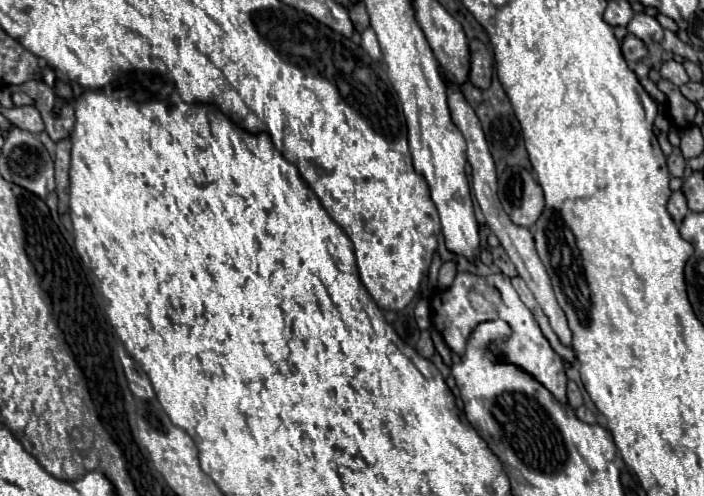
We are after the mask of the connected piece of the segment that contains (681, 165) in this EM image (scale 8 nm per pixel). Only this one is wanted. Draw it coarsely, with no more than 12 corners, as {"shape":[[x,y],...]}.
{"shape":[[679,148],[667,158],[671,176],[683,176],[685,158]]}

